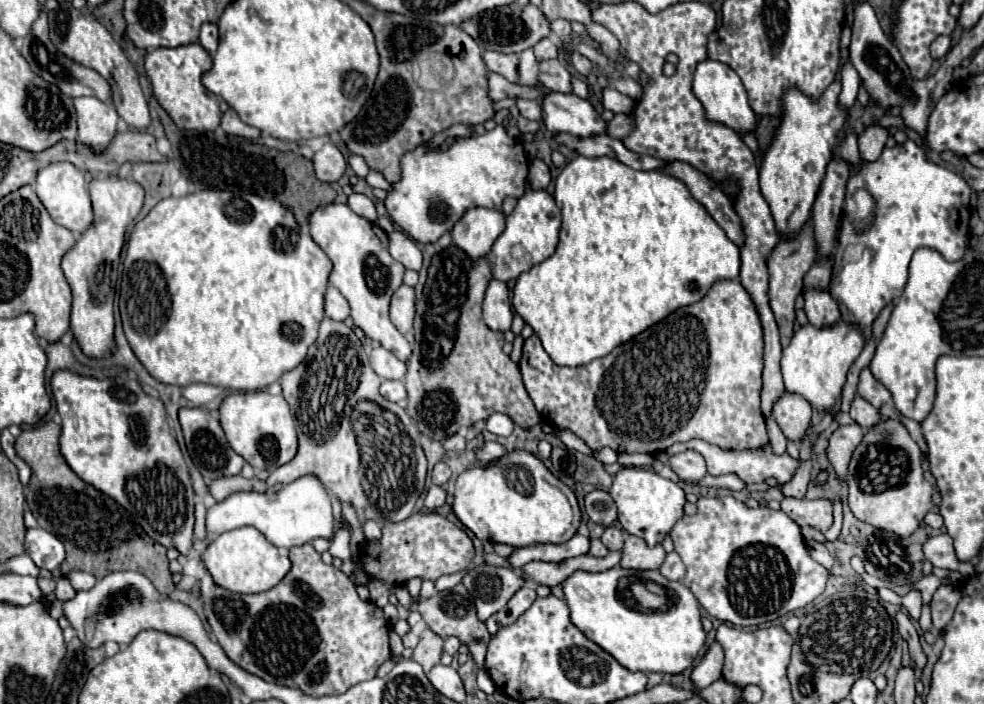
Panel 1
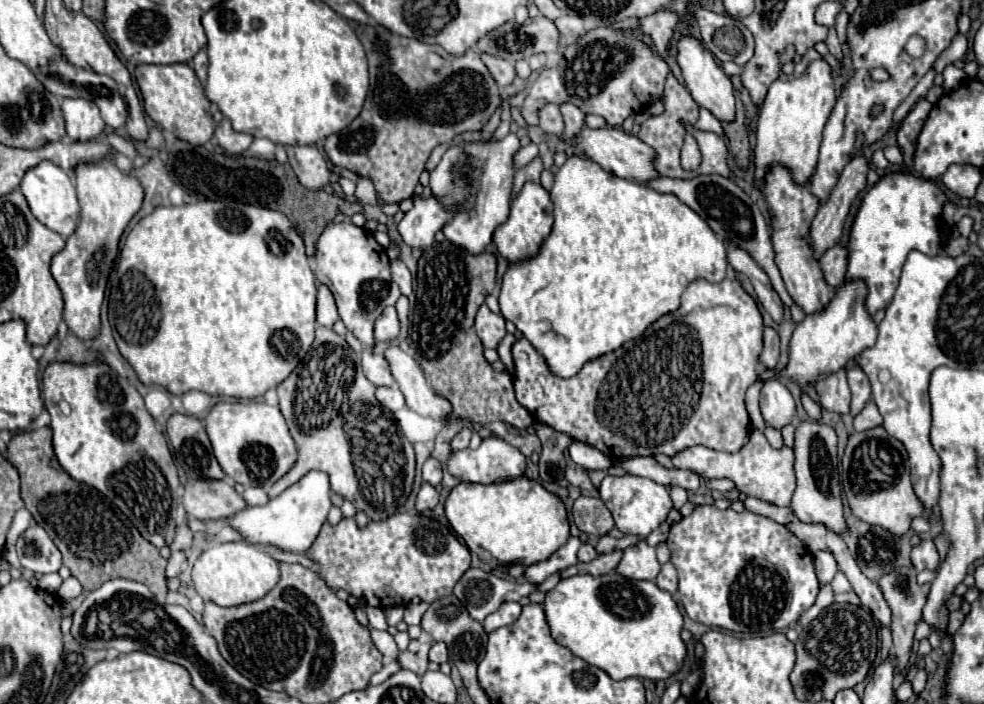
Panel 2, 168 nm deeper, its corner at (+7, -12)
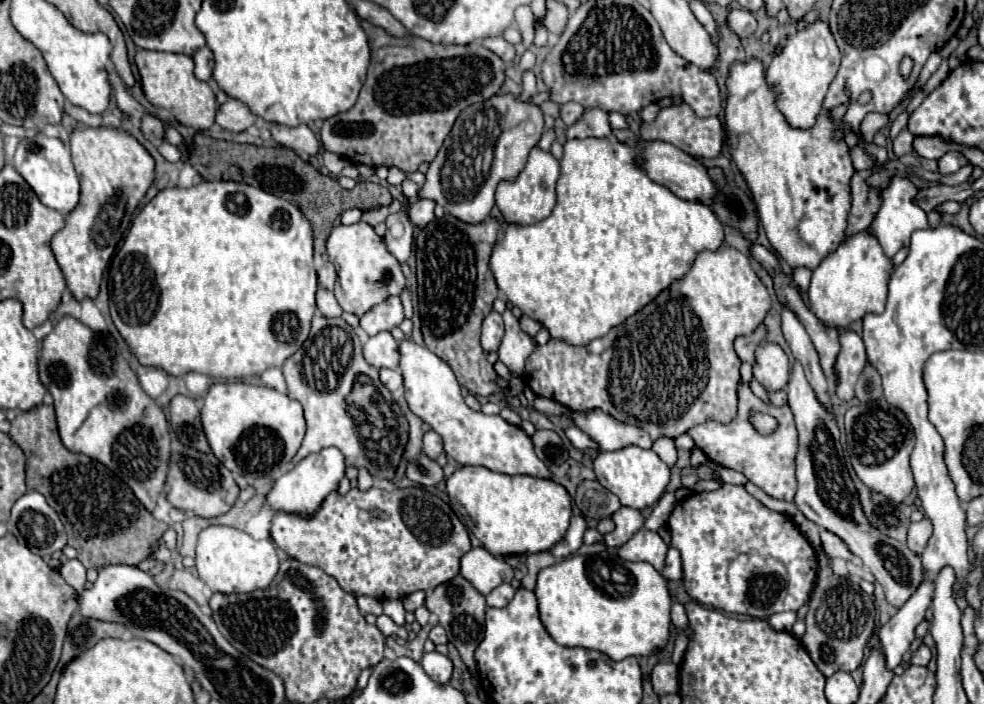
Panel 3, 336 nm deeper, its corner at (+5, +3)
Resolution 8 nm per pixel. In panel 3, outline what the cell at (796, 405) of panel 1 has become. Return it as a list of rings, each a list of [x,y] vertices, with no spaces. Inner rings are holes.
[[[763,342],[757,348],[753,376],[767,392],[779,392],[787,386],[791,370],[789,370],[789,358],[781,350],[781,346],[771,344],[771,342]]]

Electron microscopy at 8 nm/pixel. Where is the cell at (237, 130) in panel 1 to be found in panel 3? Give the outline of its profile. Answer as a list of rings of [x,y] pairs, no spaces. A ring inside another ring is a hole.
[[[229,98],[217,110],[217,124],[231,132],[245,132],[251,124],[255,124],[255,116],[243,102]]]

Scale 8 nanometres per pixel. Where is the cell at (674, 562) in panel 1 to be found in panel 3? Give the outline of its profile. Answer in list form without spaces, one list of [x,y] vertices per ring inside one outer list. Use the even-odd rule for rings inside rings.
[[[669,548],[667,552],[667,560],[665,560],[665,568],[661,572],[667,580],[681,580],[683,572],[681,572],[681,556],[675,548]]]

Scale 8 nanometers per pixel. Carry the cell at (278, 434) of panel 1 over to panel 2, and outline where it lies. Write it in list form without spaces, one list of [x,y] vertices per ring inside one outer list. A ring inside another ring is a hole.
[[[219,401],[205,417],[205,429],[221,469],[227,477],[231,477],[235,483],[241,483],[243,487],[269,489],[297,461],[297,445],[289,433],[289,427],[279,407],[271,407],[261,401]]]

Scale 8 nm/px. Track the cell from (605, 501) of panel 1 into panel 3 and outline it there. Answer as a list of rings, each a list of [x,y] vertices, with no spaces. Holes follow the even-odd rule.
[[[583,480],[577,486],[575,504],[583,516],[595,518],[595,520],[609,518],[621,508],[619,498],[611,494],[607,488],[603,488],[597,480]]]

